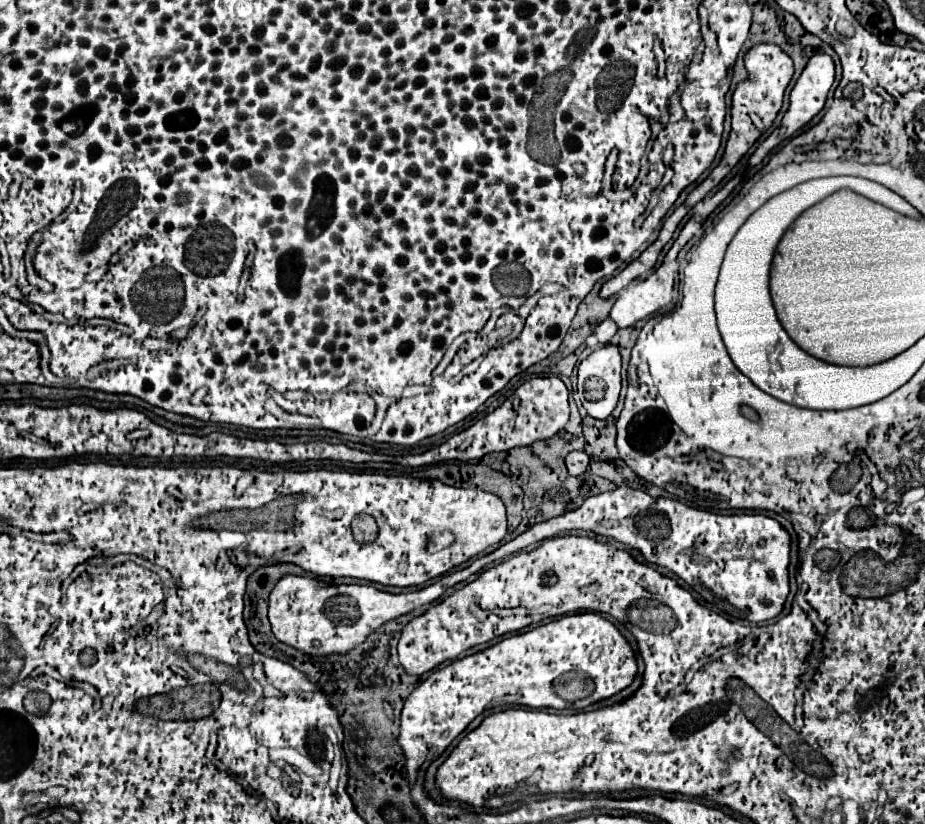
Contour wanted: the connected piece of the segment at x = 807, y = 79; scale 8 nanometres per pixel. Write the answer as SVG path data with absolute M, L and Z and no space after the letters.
M825 52L813 54L813 56L809 58L809 62L807 62L803 74L799 76L797 84L795 84L793 90L791 90L791 104L789 104L789 110L787 110L785 116L783 116L781 126L775 128L773 134L771 134L771 136L755 150L755 154L749 158L751 164L759 164L759 162L761 162L775 146L779 146L783 140L791 138L799 128L803 128L803 126L805 126L805 124L807 124L807 122L809 122L809 120L825 106L827 92L829 92L829 88L831 88L831 84L833 84L833 78L835 78L835 64L833 64L831 56L827 56Z

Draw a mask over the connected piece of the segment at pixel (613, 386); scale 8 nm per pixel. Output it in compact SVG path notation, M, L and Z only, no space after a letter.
M605 344L579 364L577 392L583 408L605 420L617 406L621 390L621 354L617 346Z

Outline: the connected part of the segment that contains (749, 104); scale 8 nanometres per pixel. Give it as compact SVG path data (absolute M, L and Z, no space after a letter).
M761 43L753 46L747 54L745 54L745 68L747 68L747 80L737 84L737 90L733 94L733 104L731 104L731 118L733 118L733 130L729 134L727 140L727 148L725 154L721 158L721 162L717 164L715 170L711 170L711 174L693 190L689 192L685 206L693 208L707 192L711 192L729 172L731 168L743 158L743 154L757 142L757 138L771 128L777 112L781 110L781 102L783 102L783 94L787 84L791 82L794 74L794 64L792 59L775 44Z

